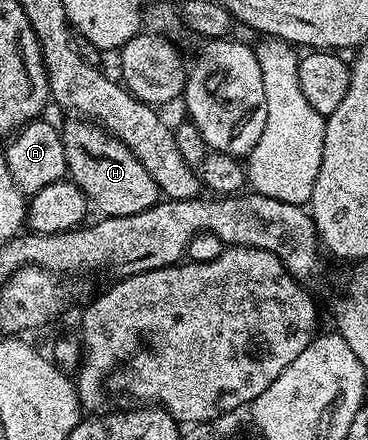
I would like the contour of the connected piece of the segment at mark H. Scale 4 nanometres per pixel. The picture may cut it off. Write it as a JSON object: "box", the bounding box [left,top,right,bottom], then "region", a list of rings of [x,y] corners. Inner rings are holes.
{"box":[61,118,158,217],"region":[[[69,118],[61,128],[63,150],[69,167],[67,176],[85,195],[88,203],[101,211],[102,217],[130,216],[158,203],[155,178],[143,170],[143,162],[99,124],[84,118]]]}

